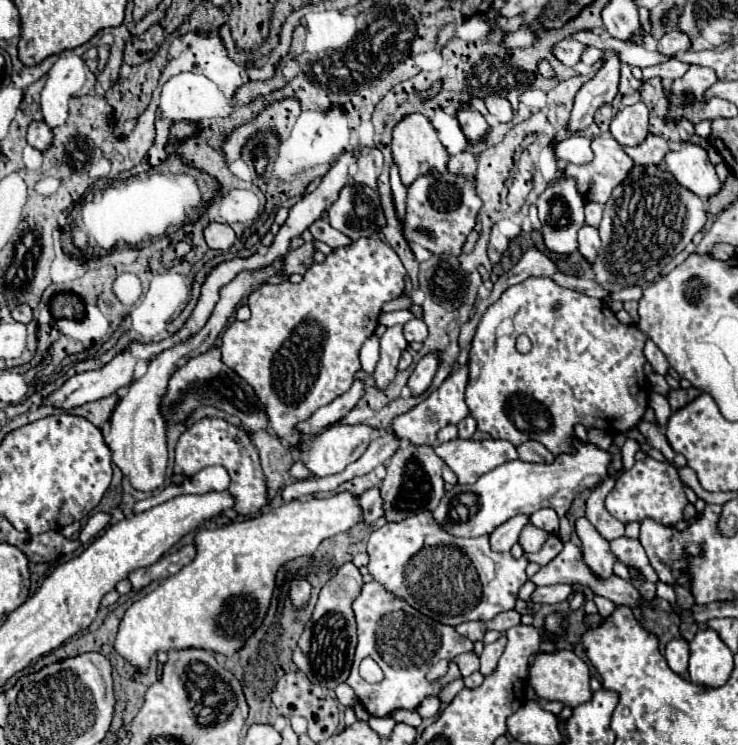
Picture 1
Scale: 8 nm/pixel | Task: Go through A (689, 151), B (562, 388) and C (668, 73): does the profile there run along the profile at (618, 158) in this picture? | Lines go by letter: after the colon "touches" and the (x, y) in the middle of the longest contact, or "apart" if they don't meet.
A: apart
B: apart
C: apart

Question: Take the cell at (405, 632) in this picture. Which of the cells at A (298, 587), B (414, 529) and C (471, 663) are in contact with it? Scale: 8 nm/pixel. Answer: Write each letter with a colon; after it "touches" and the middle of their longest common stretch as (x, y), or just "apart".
A: apart
B: touches (412, 605)
C: touches (456, 663)

